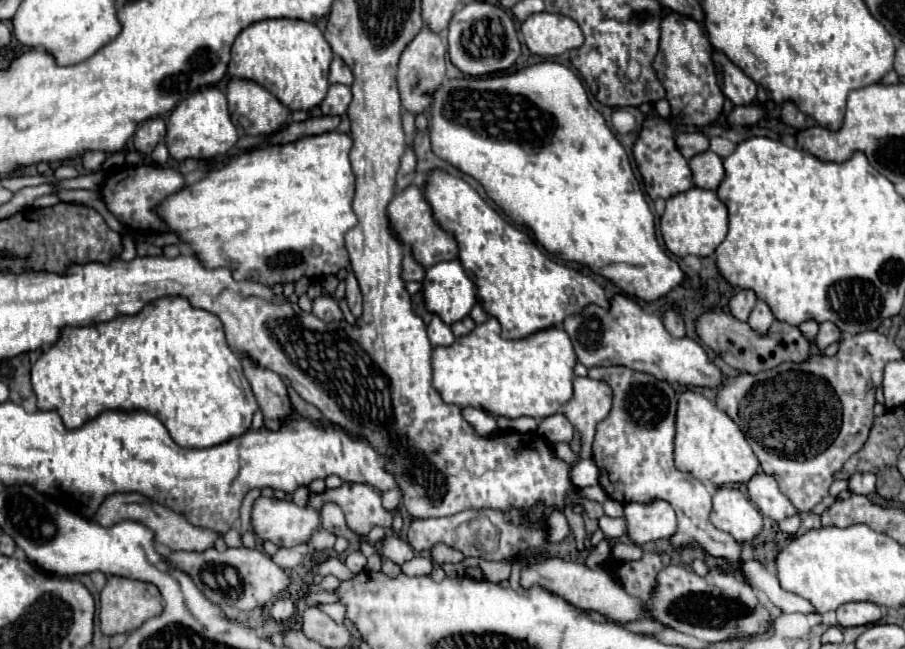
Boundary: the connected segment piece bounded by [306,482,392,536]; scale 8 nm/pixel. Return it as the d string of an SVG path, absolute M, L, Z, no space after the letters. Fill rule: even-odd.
M344 482L334 490L326 488L322 494L312 492L306 506L320 512L326 502L338 504L346 516L348 528L360 536L366 536L374 526L392 526L392 514L382 508L380 492L368 484Z

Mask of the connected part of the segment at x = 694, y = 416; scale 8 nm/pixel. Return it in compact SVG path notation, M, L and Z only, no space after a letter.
M686 390L678 398L674 464L678 470L692 474L696 480L716 486L748 482L748 478L752 478L752 474L756 474L760 468L760 462L754 456L748 440L732 422L732 418L722 412L716 402L704 398L694 390Z

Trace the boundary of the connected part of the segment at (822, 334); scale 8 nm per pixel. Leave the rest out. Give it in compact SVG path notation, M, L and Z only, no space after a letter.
M822 322L820 324L820 332L818 332L818 336L814 338L814 342L816 342L816 346L820 348L820 350L824 350L826 346L830 346L832 342L840 342L842 340L842 332L840 332L840 328L836 326L836 324L832 324L832 322Z

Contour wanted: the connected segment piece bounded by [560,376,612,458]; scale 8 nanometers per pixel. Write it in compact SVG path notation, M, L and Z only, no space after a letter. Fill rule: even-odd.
M574 378L574 396L568 404L560 408L560 412L570 420L570 424L582 436L582 458L592 456L592 440L594 430L600 420L608 416L612 408L612 392L606 382L592 378Z

